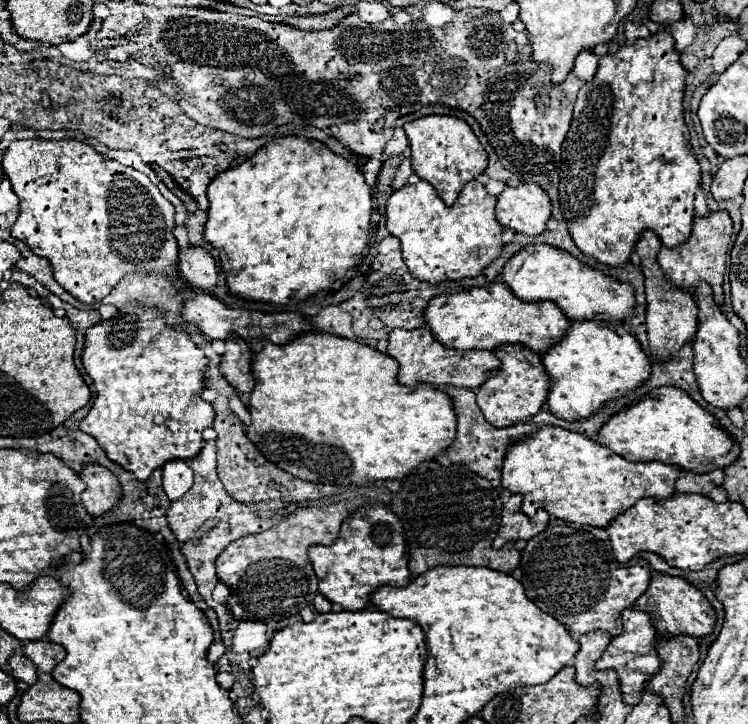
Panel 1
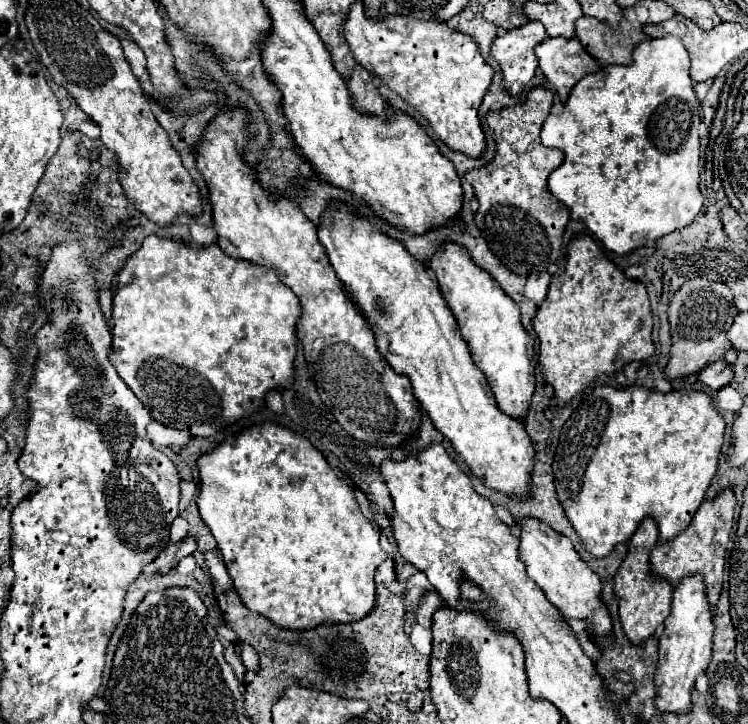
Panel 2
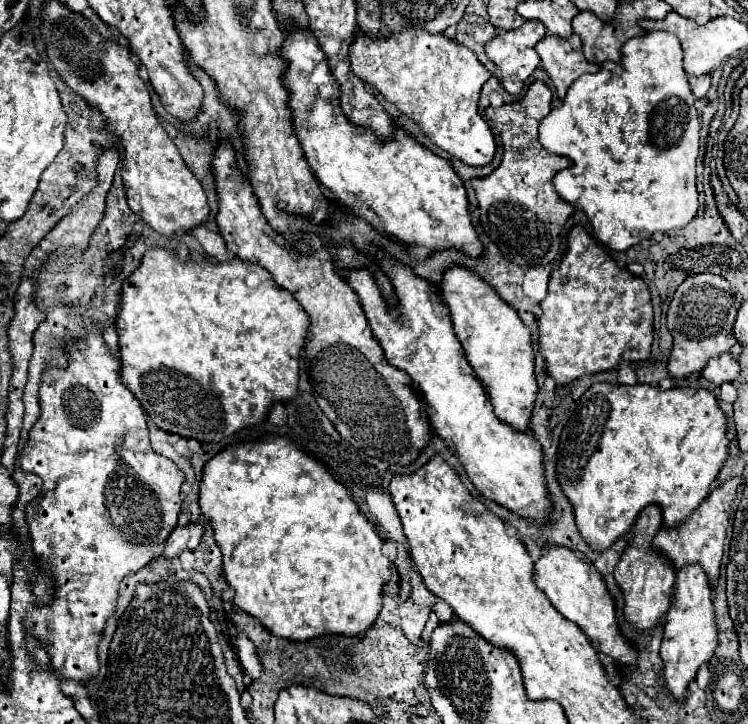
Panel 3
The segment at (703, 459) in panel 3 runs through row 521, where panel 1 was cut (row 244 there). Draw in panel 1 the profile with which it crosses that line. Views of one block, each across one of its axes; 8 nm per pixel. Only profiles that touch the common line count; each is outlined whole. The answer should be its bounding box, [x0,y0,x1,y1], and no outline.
[560,28,702,268]

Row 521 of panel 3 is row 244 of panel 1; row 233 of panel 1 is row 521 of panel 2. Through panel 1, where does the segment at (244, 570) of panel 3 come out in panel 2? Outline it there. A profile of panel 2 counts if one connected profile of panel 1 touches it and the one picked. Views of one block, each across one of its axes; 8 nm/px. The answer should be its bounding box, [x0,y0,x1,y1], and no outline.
[196,422,386,628]

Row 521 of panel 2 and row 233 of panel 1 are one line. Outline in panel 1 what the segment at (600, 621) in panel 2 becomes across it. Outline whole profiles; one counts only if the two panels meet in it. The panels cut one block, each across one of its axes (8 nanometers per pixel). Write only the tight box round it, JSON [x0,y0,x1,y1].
[496,184,550,234]

